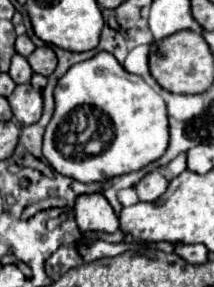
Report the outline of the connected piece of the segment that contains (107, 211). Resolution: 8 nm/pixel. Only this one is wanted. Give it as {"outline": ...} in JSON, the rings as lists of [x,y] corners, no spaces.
{"outline":[[[100,192],[84,194],[80,196],[80,200],[84,202],[84,216],[76,216],[76,222],[82,230],[108,232],[108,234],[120,230],[120,220],[116,212]]]}

